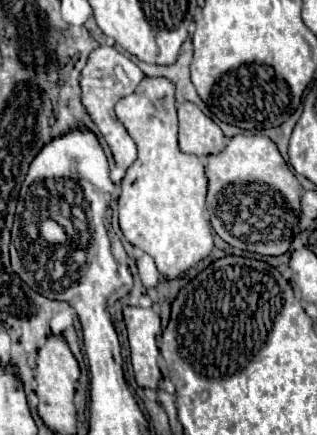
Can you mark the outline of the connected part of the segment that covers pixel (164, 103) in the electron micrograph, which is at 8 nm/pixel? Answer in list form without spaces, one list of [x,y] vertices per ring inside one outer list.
[[[144,77],[138,89],[122,97],[116,105],[116,117],[126,127],[128,135],[134,139],[138,147],[138,159],[128,167],[122,179],[122,191],[118,199],[120,213],[120,229],[124,237],[144,253],[152,255],[156,267],[168,279],[180,277],[186,269],[194,267],[202,261],[214,247],[210,217],[206,211],[206,175],[204,165],[196,155],[186,155],[178,147],[178,115],[176,115],[176,99],[174,99],[174,83],[166,77]]]

